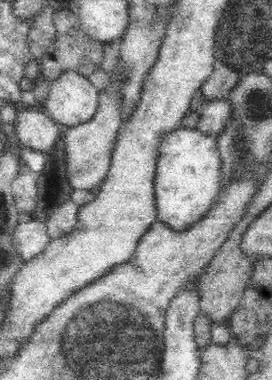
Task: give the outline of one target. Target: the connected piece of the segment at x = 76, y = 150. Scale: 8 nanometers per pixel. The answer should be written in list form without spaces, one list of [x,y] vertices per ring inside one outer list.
[[[118,55],[118,63],[114,65],[108,74],[108,83],[98,89],[98,108],[92,118],[86,122],[72,125],[66,131],[65,142],[67,149],[67,174],[71,186],[76,189],[90,189],[102,182],[106,177],[113,144],[117,139],[119,128],[126,117],[124,110],[125,87],[131,78],[133,65]]]

